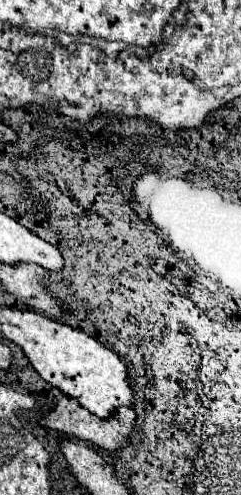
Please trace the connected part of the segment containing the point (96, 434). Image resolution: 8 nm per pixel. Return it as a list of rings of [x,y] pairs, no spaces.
[[[50,389],[52,395],[56,397],[56,405],[54,409],[40,419],[40,425],[48,427],[48,429],[54,429],[54,431],[60,431],[64,435],[72,435],[76,439],[84,439],[84,441],[90,441],[94,445],[98,445],[100,449],[106,449],[106,451],[112,451],[112,449],[120,449],[128,443],[128,435],[132,433],[132,427],[134,427],[134,419],[136,419],[136,413],[126,407],[126,409],[116,409],[114,415],[102,419],[102,417],[96,417],[92,415],[88,409],[84,409],[78,401],[74,401],[72,397],[68,395],[62,395],[60,389]]]

